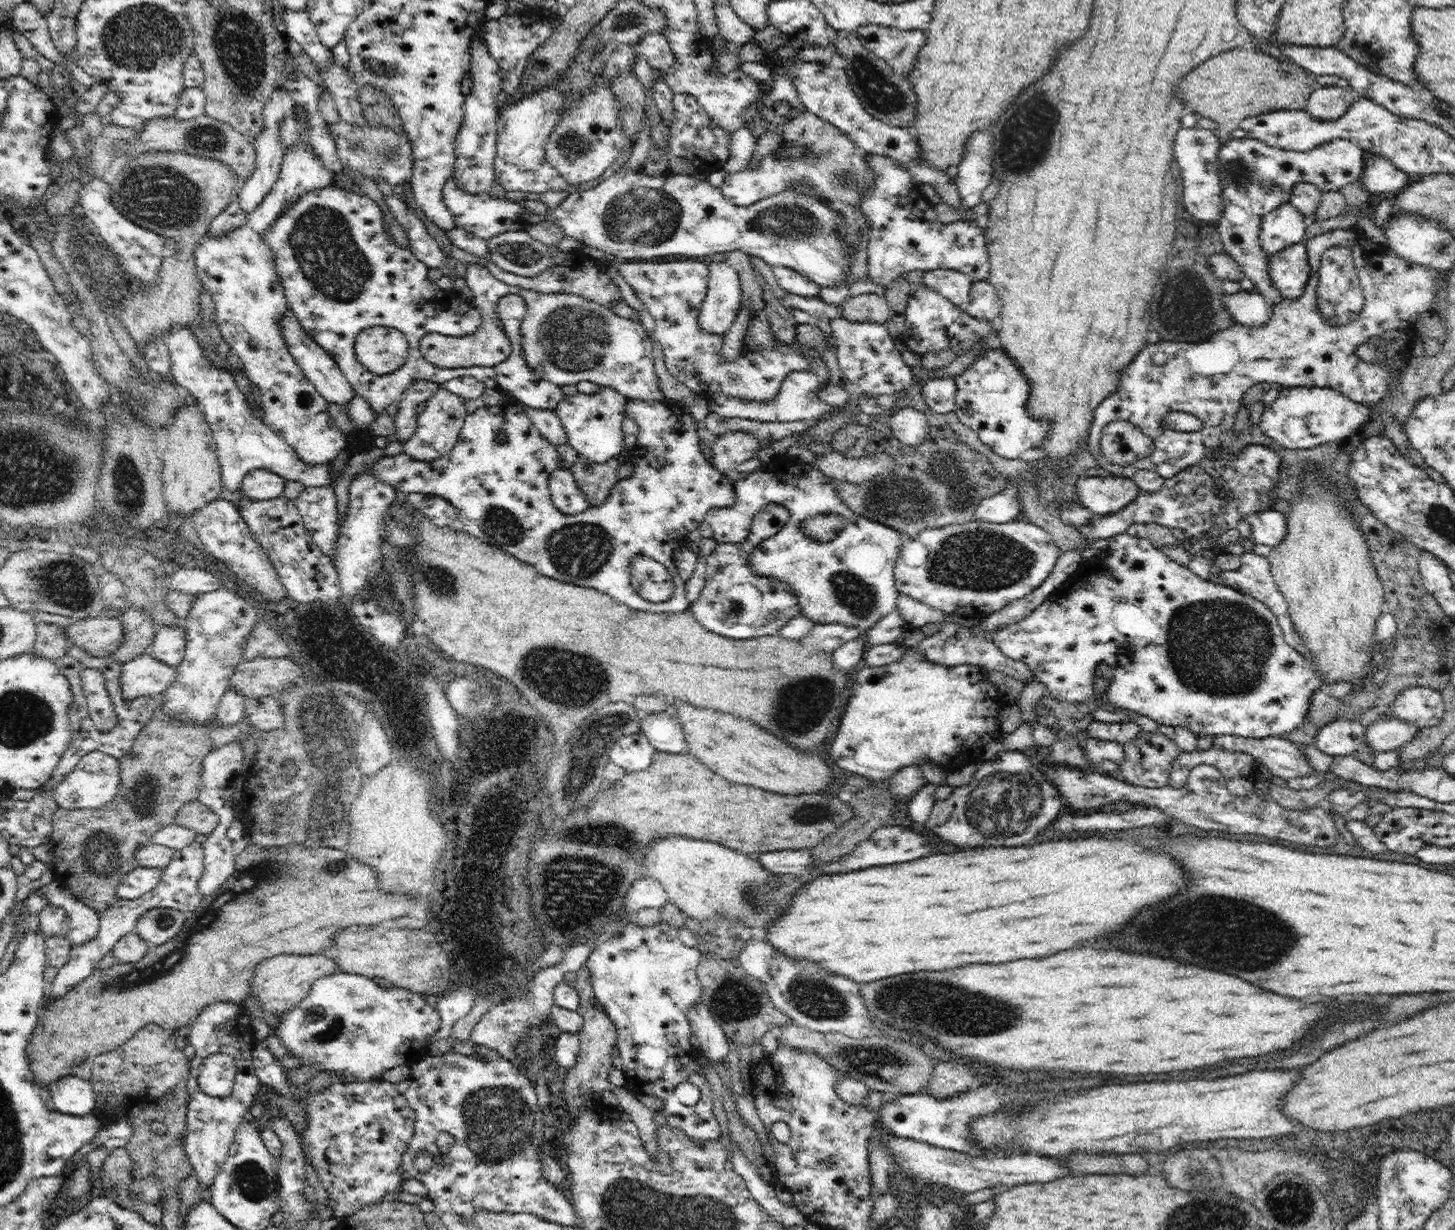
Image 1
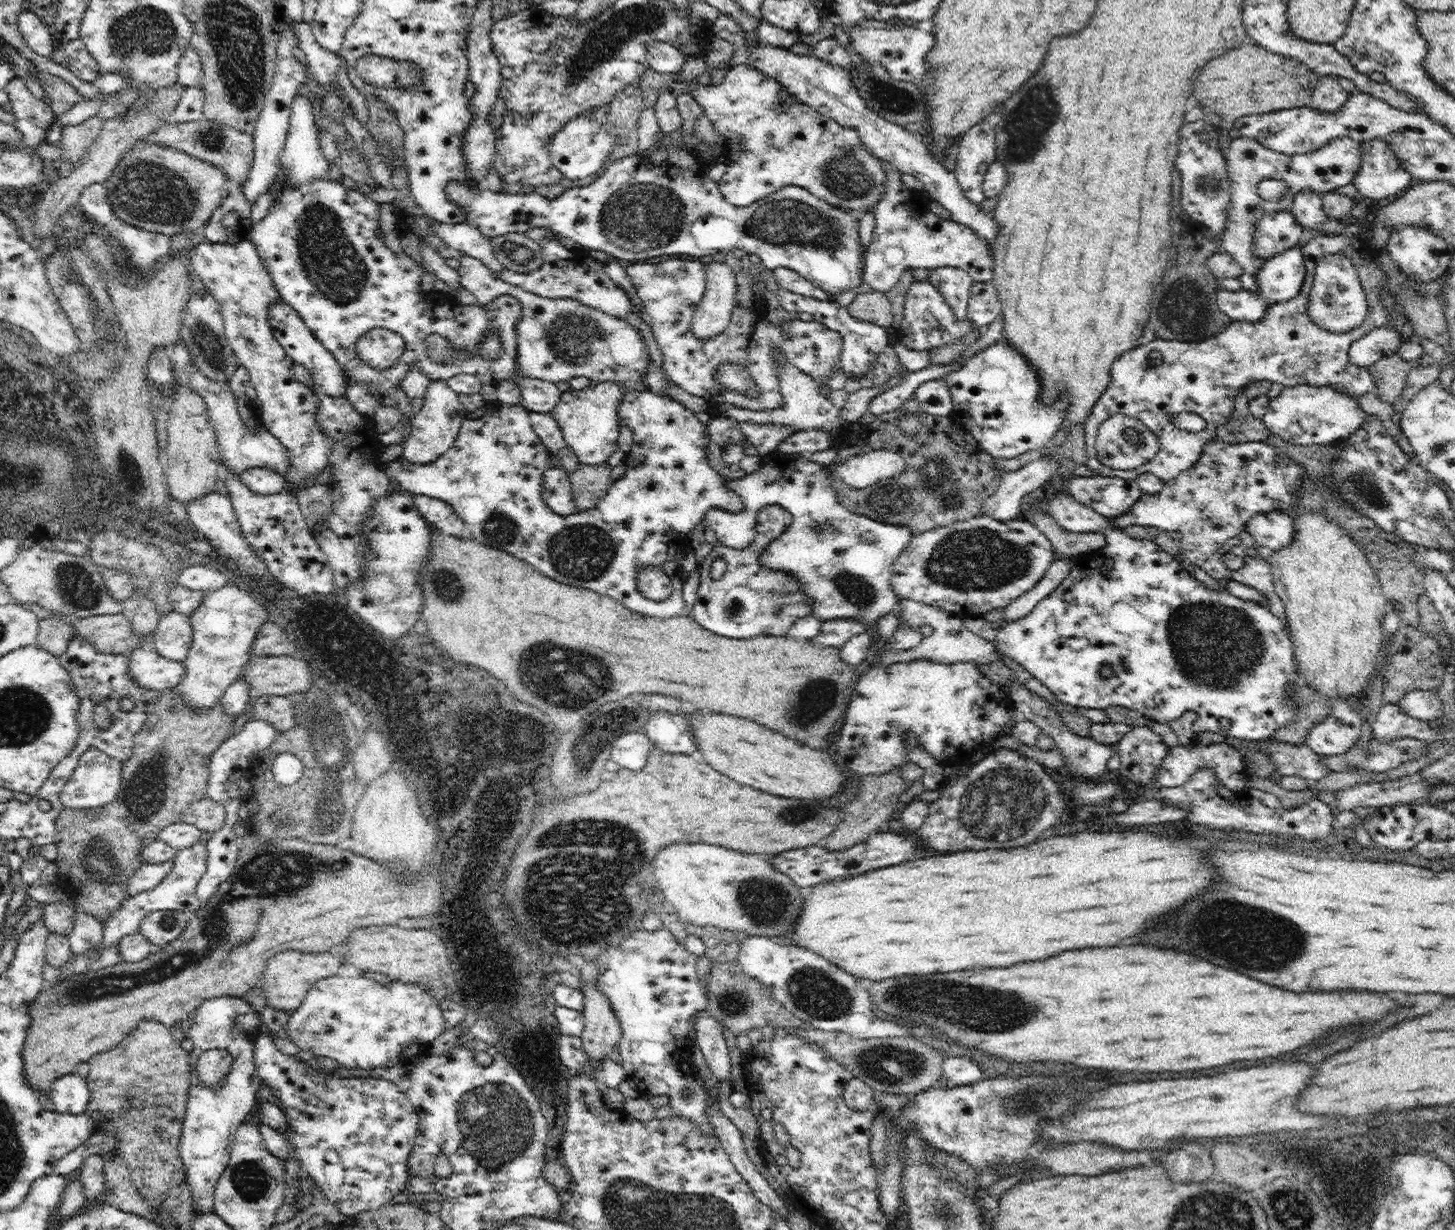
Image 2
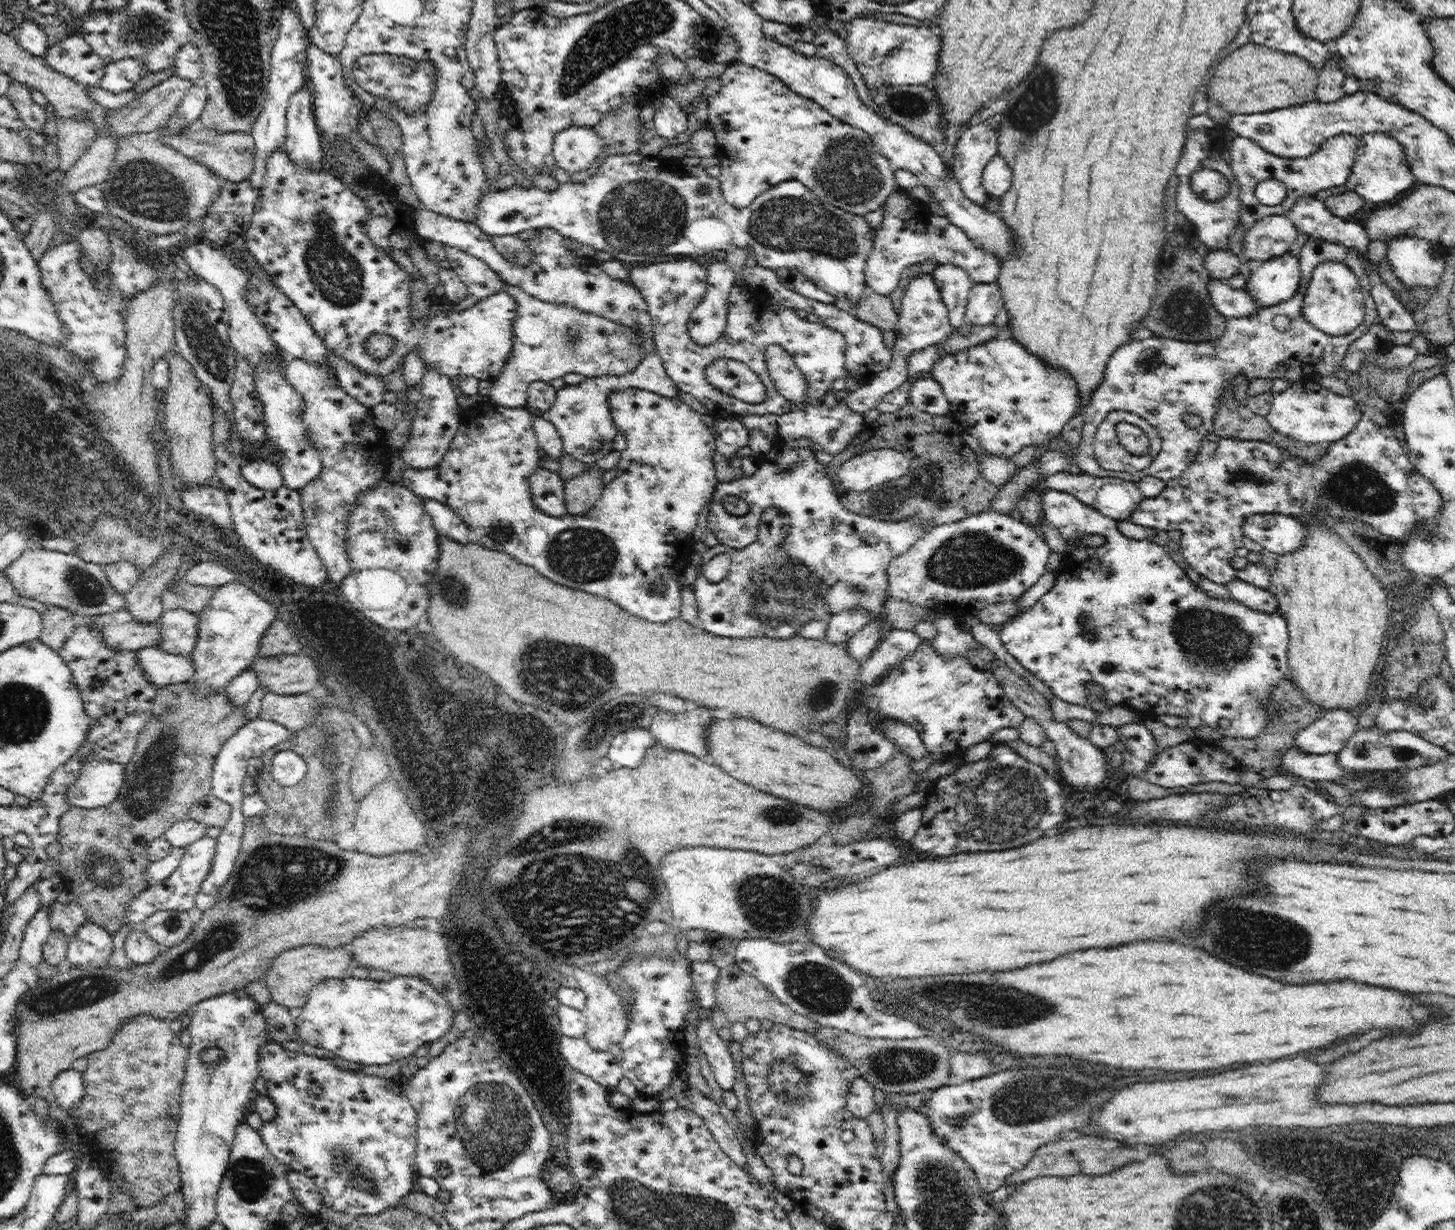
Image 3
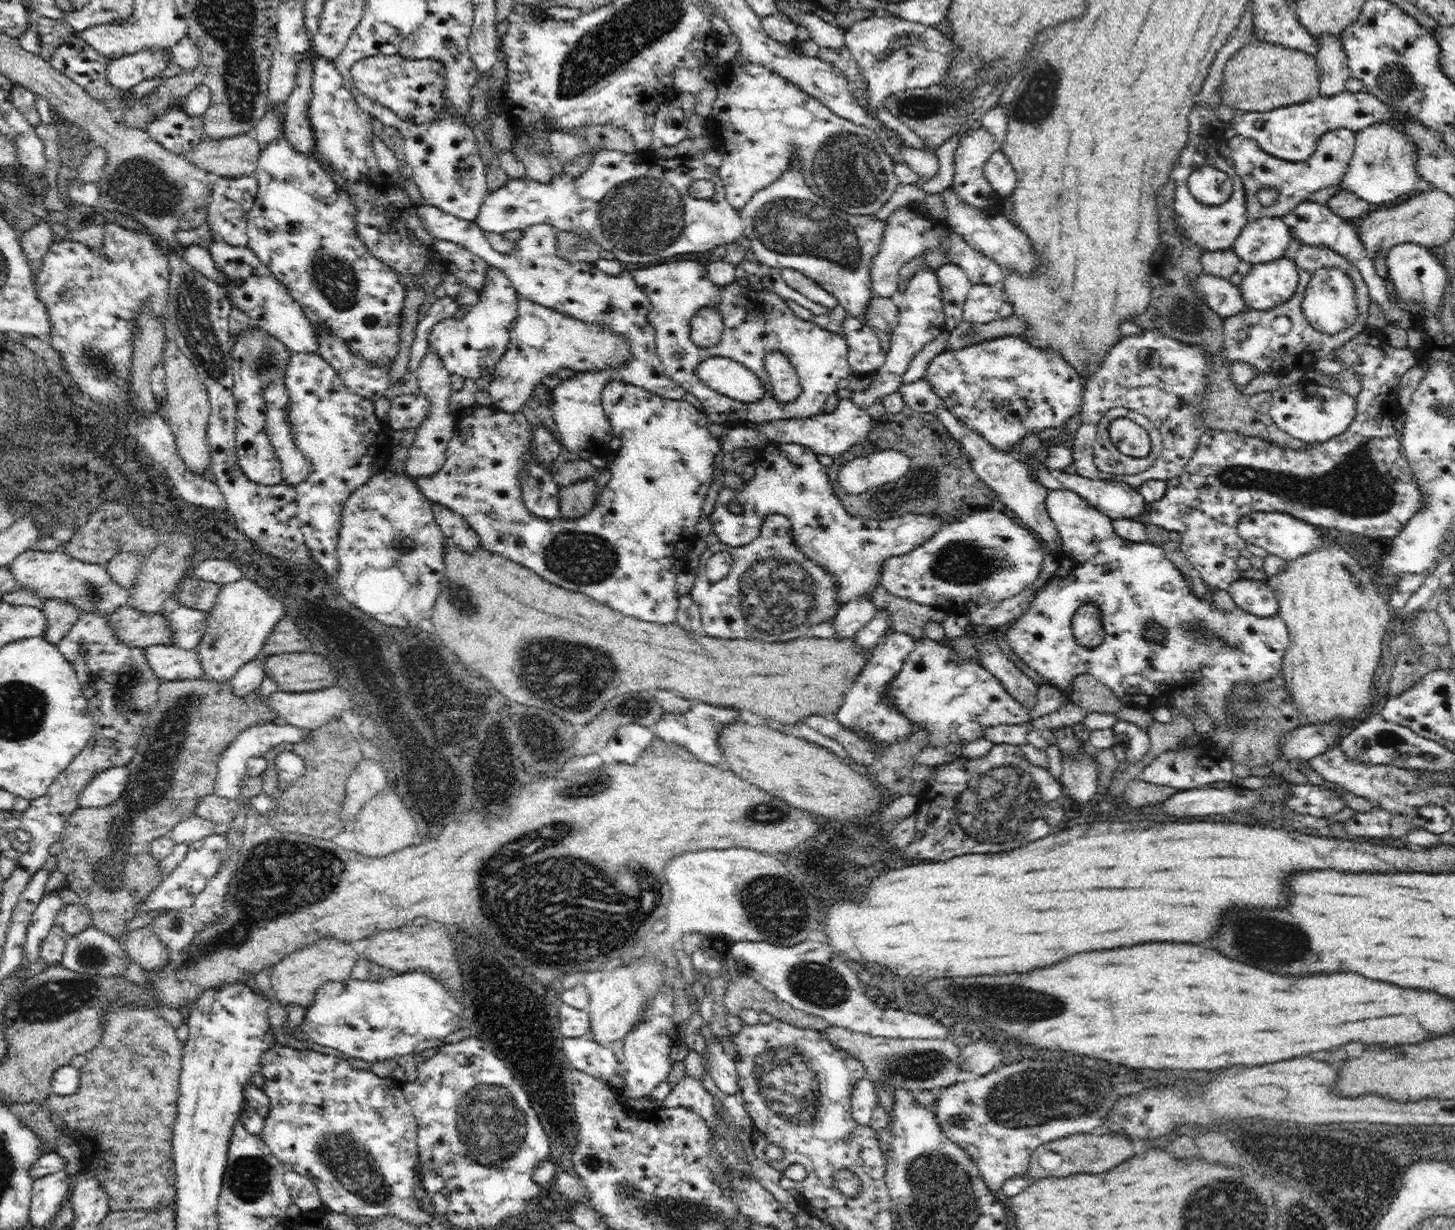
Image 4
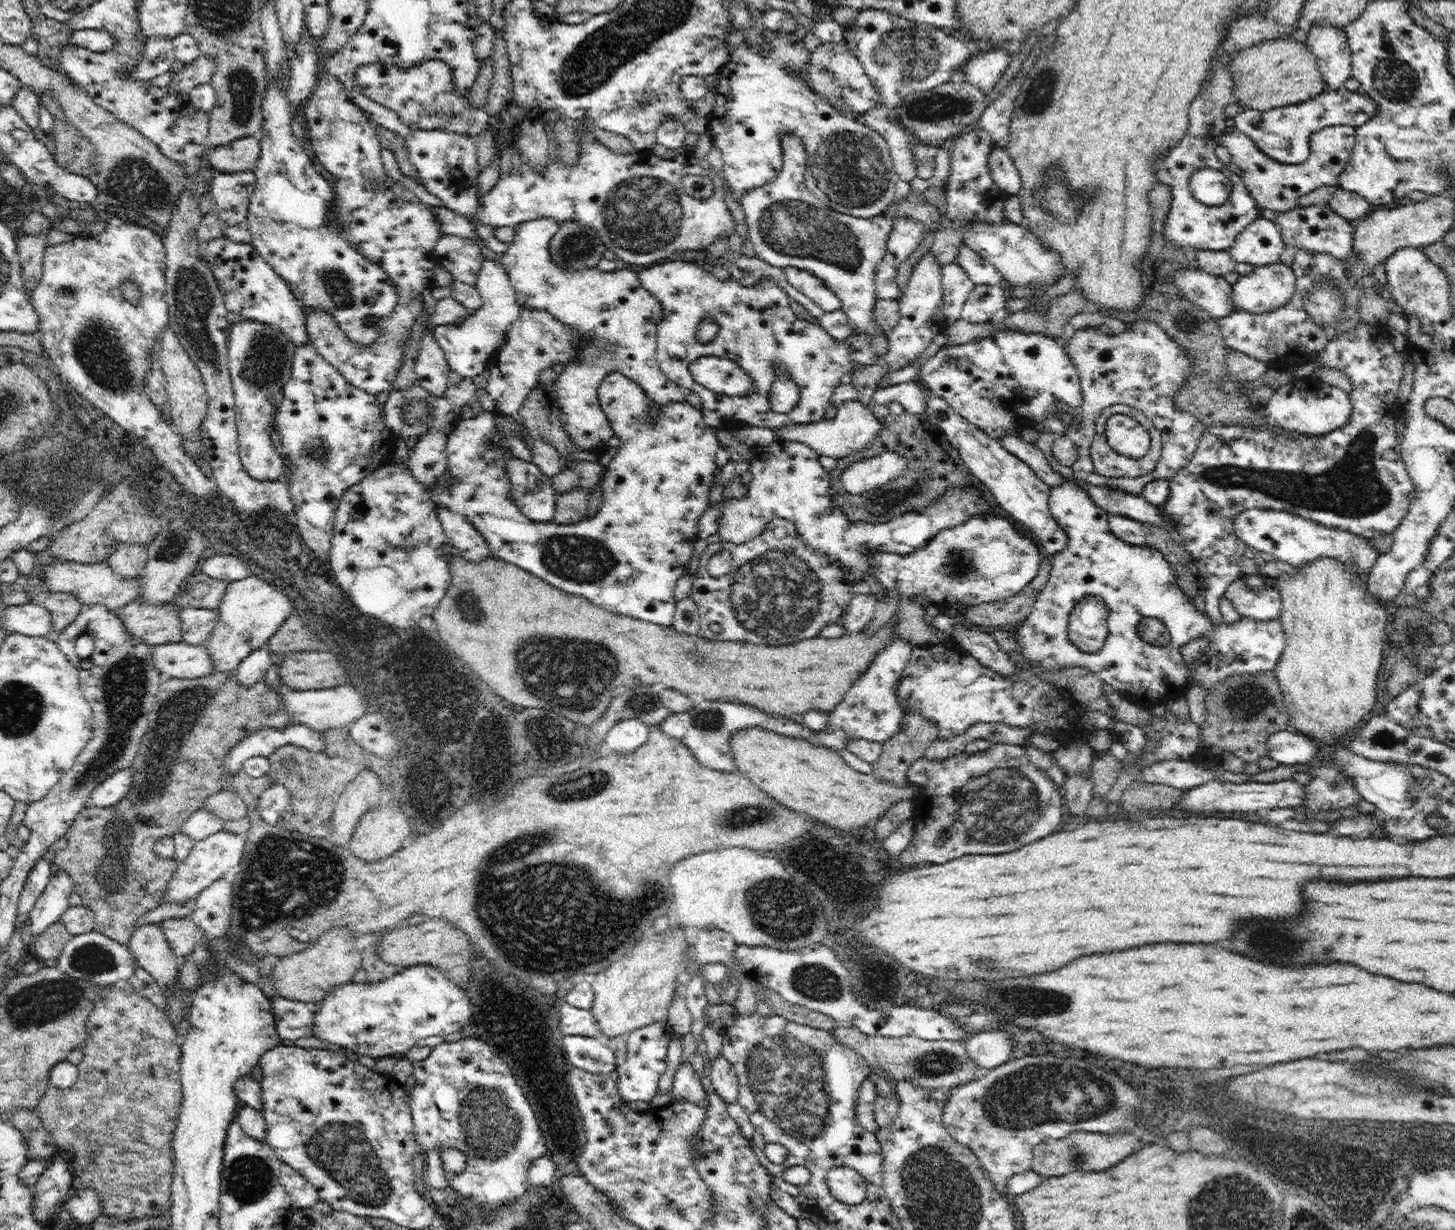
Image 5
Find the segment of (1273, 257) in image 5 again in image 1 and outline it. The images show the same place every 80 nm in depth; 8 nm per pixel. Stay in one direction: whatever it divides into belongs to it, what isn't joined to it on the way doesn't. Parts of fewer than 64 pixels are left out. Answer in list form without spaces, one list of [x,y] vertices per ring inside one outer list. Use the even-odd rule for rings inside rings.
[[[1291,201],[1282,203],[1262,217],[1260,245],[1269,255],[1304,242],[1307,223]]]

